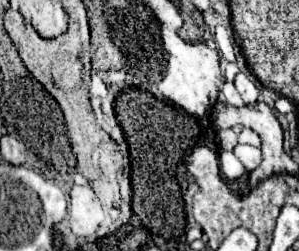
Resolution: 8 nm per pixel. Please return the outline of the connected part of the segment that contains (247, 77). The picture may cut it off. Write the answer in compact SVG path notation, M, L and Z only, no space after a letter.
M242 68L240 76L236 78L236 86L238 86L240 96L242 96L242 100L244 100L246 104L256 102L258 94L260 94L260 88L262 88L260 82L254 78L254 74L252 74L250 70L246 70L246 68Z

